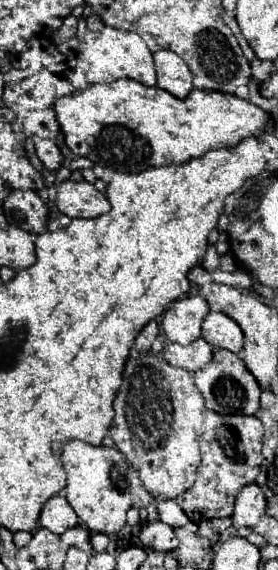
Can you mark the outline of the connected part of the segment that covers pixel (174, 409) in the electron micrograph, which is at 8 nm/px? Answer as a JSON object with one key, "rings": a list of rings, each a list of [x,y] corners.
{"rings":[[[152,350],[124,362],[122,382],[114,398],[110,438],[126,462],[138,470],[146,492],[154,500],[174,500],[194,484],[200,468],[204,410],[202,394],[188,370],[168,364]]]}

